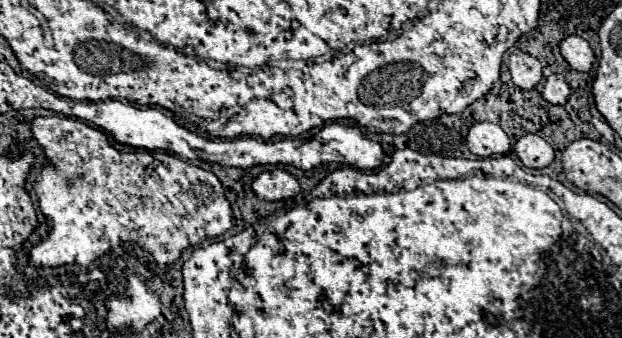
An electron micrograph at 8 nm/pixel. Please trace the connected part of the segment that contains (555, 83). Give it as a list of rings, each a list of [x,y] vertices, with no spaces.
[[[551,74],[545,82],[545,88],[543,88],[543,98],[549,102],[549,104],[559,104],[563,106],[569,98],[569,84],[565,82],[565,78],[561,74]]]

